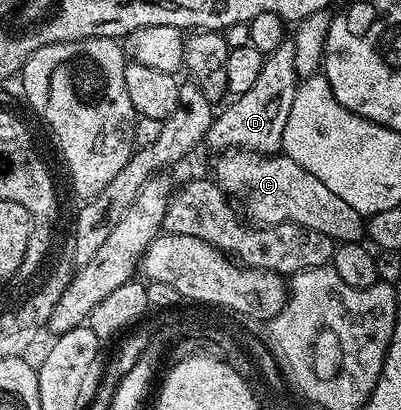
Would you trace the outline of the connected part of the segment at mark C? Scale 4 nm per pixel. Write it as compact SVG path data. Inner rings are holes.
M240 149L221 153L211 172L218 187L235 201L240 214L250 224L274 227L280 223L303 225L308 231L314 231L329 237L334 244L360 243L366 238L365 219L343 197L331 193L319 177L307 173L295 161L283 153L260 156L255 151Z

